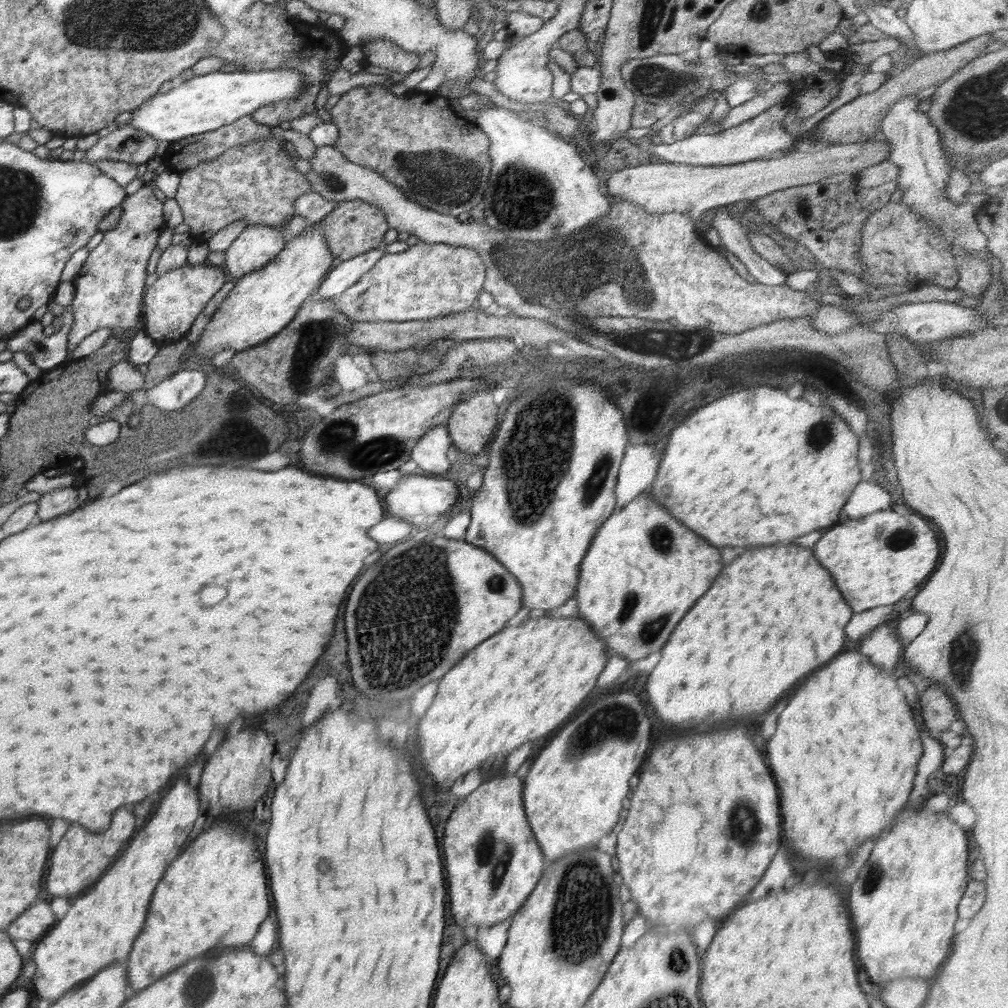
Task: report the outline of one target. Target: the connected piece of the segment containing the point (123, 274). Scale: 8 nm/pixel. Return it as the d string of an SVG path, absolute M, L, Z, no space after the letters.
M149 186L128 195L122 203L121 221L104 233L103 239L89 252L86 262L74 277L75 295L71 302L74 323L69 332L66 361L73 358L74 349L80 341L99 328L139 328L143 298L148 287L144 283L148 276L148 259L157 247L157 238L165 226L163 203Z

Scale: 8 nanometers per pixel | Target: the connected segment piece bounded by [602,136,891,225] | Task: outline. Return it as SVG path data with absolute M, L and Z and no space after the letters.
M879 136L866 142L822 145L812 152L790 150L781 158L768 161L758 159L716 166L651 162L612 172L602 188L609 197L638 204L648 214L687 213L697 225L701 222L702 214L710 208L734 207L740 202L756 200L777 190L824 180L832 174L856 173L886 161L890 151L891 144Z

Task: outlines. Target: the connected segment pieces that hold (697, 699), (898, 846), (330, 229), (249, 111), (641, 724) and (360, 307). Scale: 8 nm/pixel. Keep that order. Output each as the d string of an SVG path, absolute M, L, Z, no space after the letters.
M794 544L746 550L720 572L712 588L692 606L661 648L662 660L648 676L650 704L664 724L668 722L680 732L696 730L698 726L716 728L722 722L766 714L808 674L842 652L845 626L853 613L851 606L842 600L828 570L812 556L812 550Z
M947 811L940 813L924 813L917 812L917 814L909 814L908 818L896 818L898 822L894 824L894 828L876 842L868 862L864 864L864 868L860 868L858 875L854 881L854 884L847 891L847 904L850 910L850 916L852 920L852 927L856 932L856 954L858 954L858 960L864 964L868 976L874 986L876 984L886 984L892 982L892 980L900 980L900 978L918 978L931 981L936 976L940 964L944 962L948 950L950 950L950 944L952 944L952 936L954 936L954 922L957 922L958 914L956 914L956 908L958 908L958 902L964 894L966 885L969 883L968 878L968 836L966 836L966 828L952 822L947 817Z
M360 199L339 202L321 222L324 240L330 252L343 261L383 245L384 234L389 230L385 214L378 207Z
M262 69L257 71L212 72L194 76L166 94L156 94L132 110L128 125L142 130L158 142L216 130L243 116L251 116L262 106L283 100L295 100L302 93L300 73L296 69Z
M626 690L626 692L618 692L618 694L612 694L612 696L606 696L606 698L598 700L598 702L592 704L590 708L586 708L578 718L572 720L572 724L566 724L566 726L548 742L548 746L546 746L542 752L540 752L540 748L542 748L542 744L539 746L538 756L534 759L528 775L522 778L522 798L530 828L541 848L543 857L548 860L548 863L552 863L560 860L564 854L568 854L573 850L597 847L602 836L610 834L610 830L618 824L618 820L620 820L620 810L622 810L622 802L624 802L624 798L626 798L628 792L630 792L630 790L628 790L628 788L630 788L630 786L628 786L628 784L630 784L630 778L638 772L638 768L640 768L640 764L644 762L646 752L648 752L648 748L650 748L650 720L648 720L648 716L646 716L644 708L640 706L638 696L634 696L634 694L628 692L628 690Z
M418 241L400 253L386 253L351 287L335 297L335 307L354 321L430 320L477 305L486 267L473 248Z

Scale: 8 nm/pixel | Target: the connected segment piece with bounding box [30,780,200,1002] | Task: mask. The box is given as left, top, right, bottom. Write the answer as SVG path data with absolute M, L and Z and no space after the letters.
M178 780L168 790L168 794L162 798L156 814L136 834L131 845L124 850L123 856L115 861L115 865L98 882L95 882L94 888L88 894L84 894L82 898L78 898L72 904L66 916L56 921L54 928L51 928L46 938L38 940L31 957L36 965L36 972L30 982L30 987L40 1000L56 1002L60 996L64 996L64 992L88 981L95 974L111 966L113 962L127 958L136 937L144 926L156 885L161 881L168 866L184 848L182 845L194 828L194 822L200 814L199 810L198 792L194 788L190 788L188 782Z

